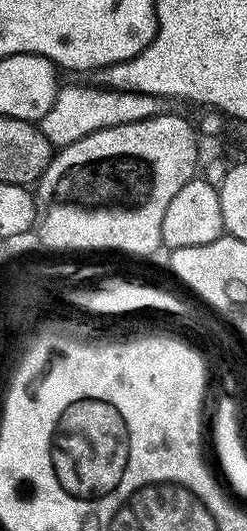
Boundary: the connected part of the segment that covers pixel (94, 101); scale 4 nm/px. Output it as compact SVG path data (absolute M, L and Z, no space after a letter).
M66 85L59 89L48 116L44 116L40 123L44 136L54 147L67 146L92 132L100 132L104 128L120 128L120 124L136 124L140 120L155 118L157 114L163 113L163 99L151 94L137 94L109 88L101 89Z

